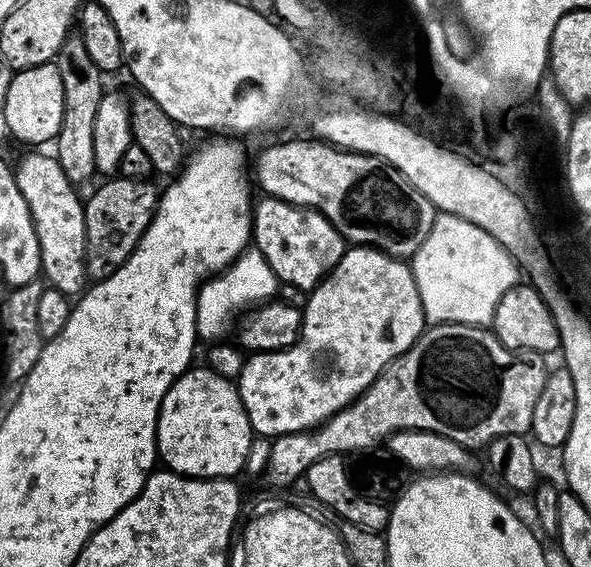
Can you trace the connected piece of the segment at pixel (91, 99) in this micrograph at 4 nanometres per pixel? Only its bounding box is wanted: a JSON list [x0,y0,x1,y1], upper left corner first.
[55,35,103,187]

